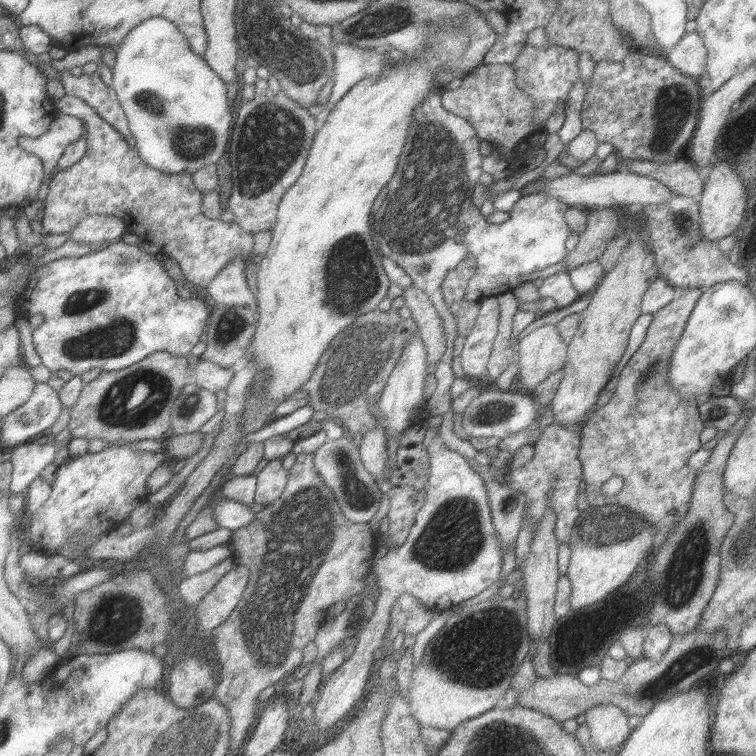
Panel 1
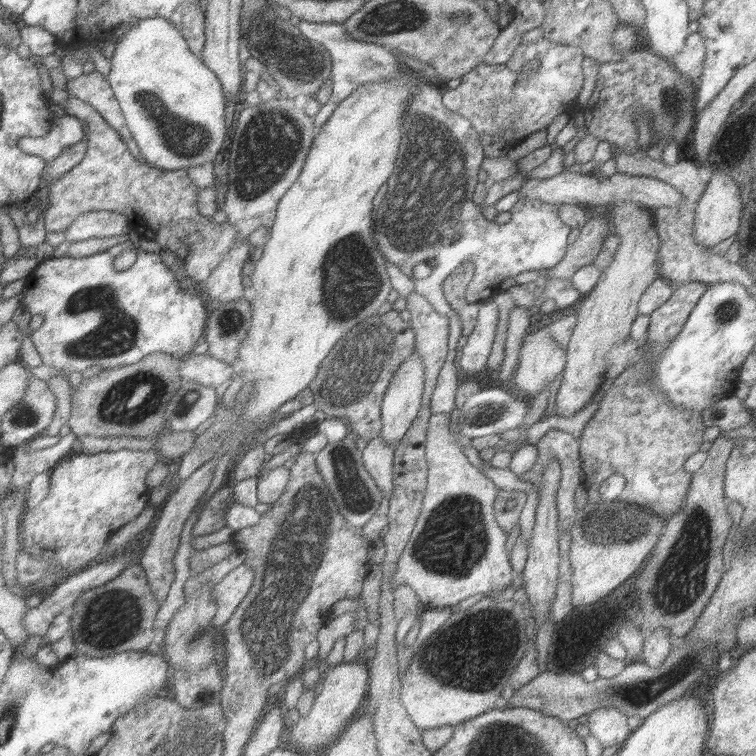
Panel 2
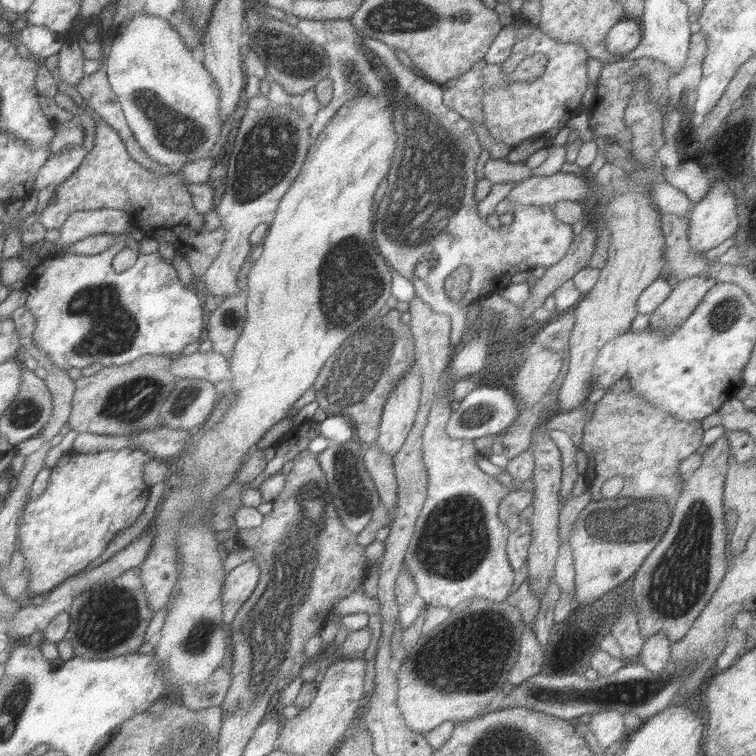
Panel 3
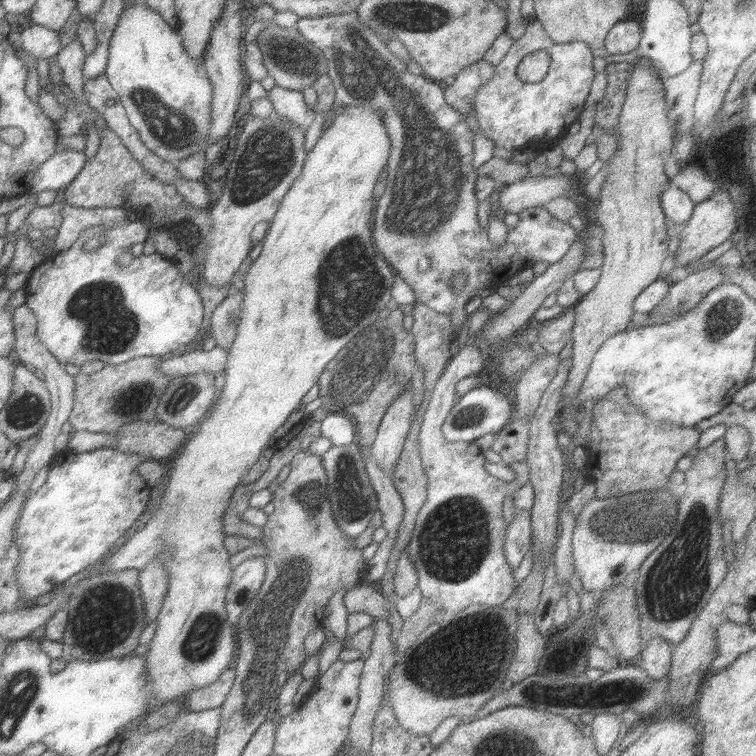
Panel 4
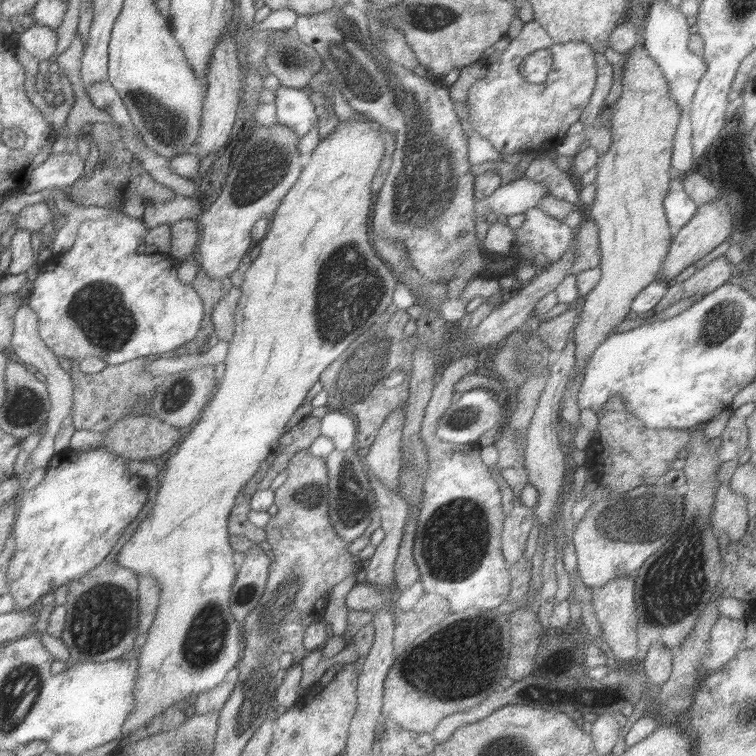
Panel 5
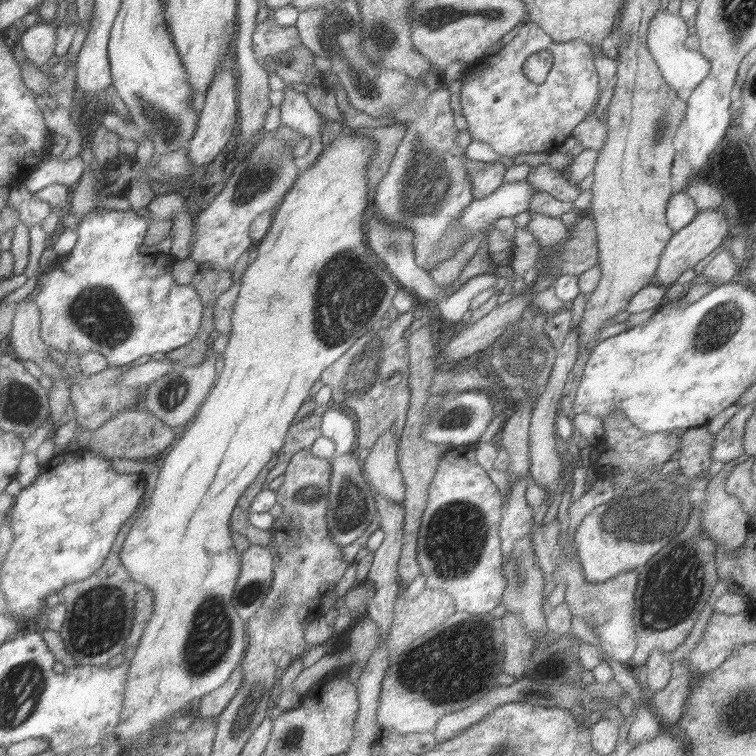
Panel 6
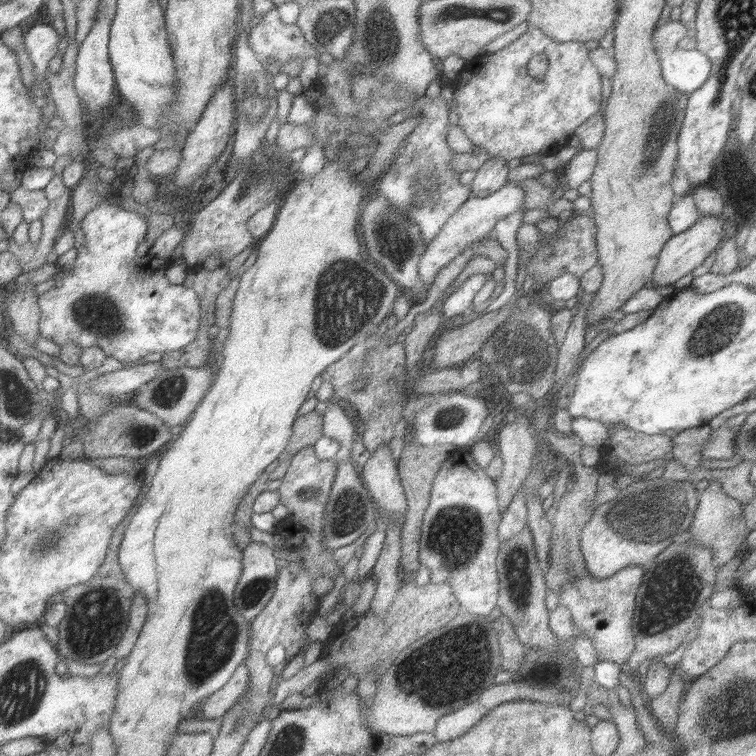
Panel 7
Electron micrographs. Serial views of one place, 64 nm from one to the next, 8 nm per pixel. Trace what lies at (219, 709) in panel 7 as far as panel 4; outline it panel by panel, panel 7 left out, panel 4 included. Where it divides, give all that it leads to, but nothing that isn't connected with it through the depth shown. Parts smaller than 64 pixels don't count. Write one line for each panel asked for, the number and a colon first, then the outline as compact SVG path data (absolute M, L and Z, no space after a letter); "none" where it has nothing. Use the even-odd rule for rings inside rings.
4: M229 668L221 682L215 682L213 686L207 686L207 688L201 688L201 690L195 690L189 694L189 708L191 712L209 712L209 710L217 710L221 706L225 706L235 682L237 682L237 668Z
5: M235 668L233 674L229 674L229 678L227 678L217 690L199 694L197 704L195 704L197 716L205 716L205 714L221 714L221 710L223 710L225 704L233 698L233 692L237 690L239 684L241 684L241 670Z
6: M239 666L237 672L233 674L233 678L229 678L229 682L225 682L225 686L221 686L221 690L215 690L213 694L209 694L207 698L201 700L199 716L219 720L227 712L229 704L241 694L243 682L245 682L245 668Z

